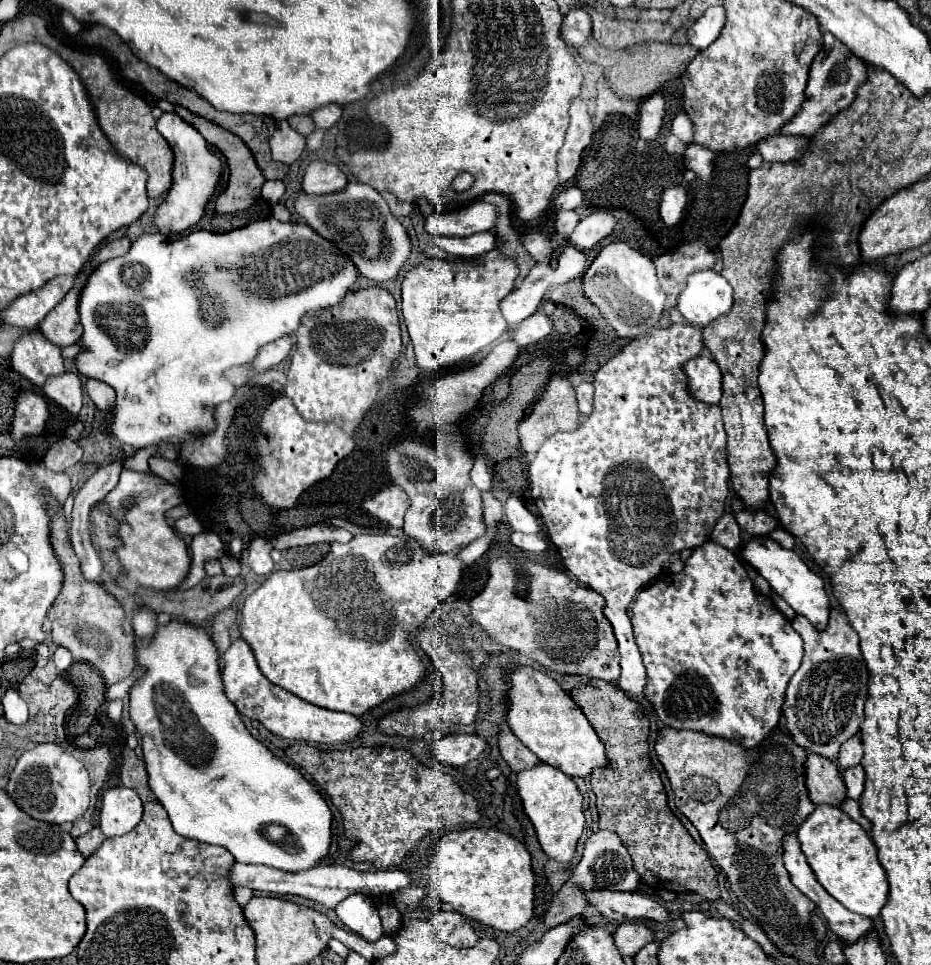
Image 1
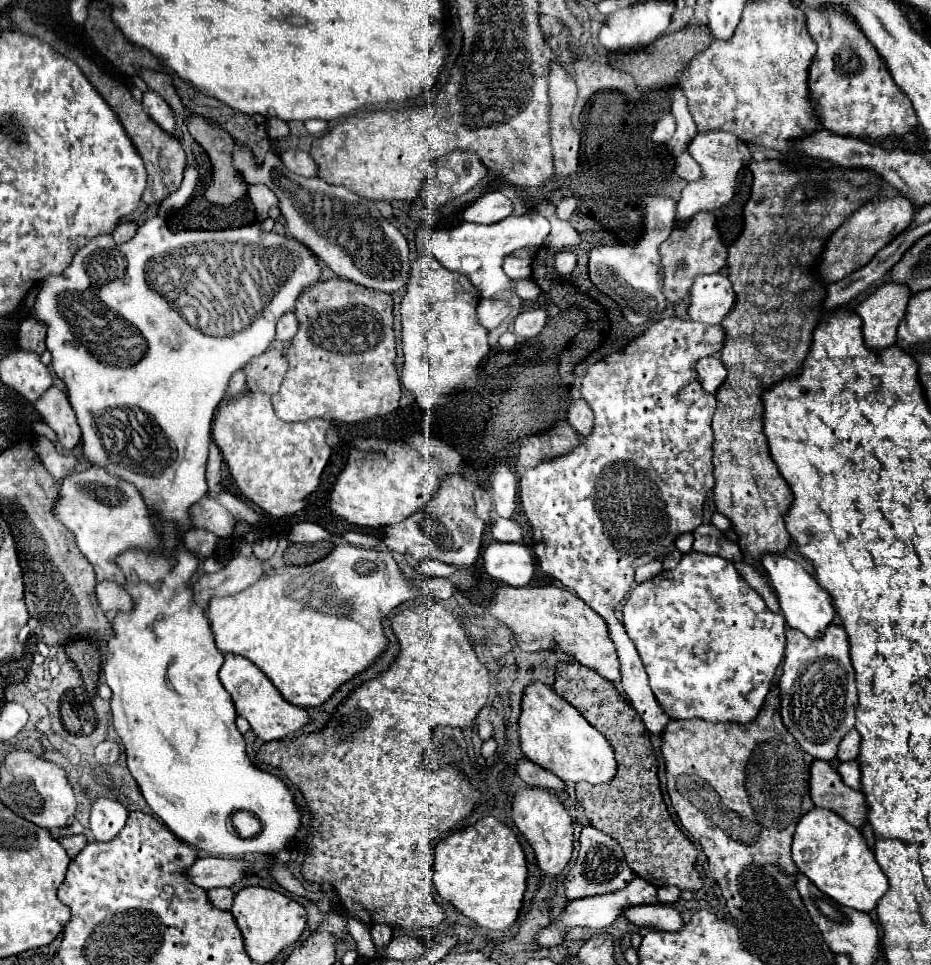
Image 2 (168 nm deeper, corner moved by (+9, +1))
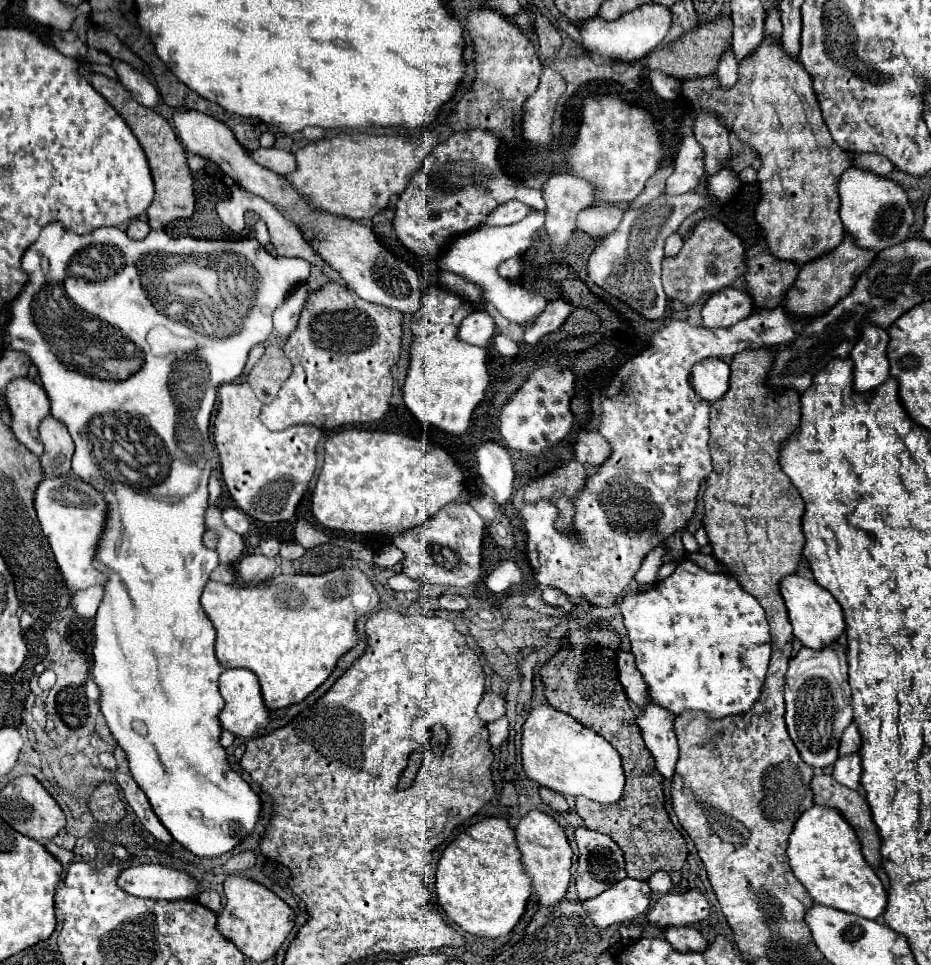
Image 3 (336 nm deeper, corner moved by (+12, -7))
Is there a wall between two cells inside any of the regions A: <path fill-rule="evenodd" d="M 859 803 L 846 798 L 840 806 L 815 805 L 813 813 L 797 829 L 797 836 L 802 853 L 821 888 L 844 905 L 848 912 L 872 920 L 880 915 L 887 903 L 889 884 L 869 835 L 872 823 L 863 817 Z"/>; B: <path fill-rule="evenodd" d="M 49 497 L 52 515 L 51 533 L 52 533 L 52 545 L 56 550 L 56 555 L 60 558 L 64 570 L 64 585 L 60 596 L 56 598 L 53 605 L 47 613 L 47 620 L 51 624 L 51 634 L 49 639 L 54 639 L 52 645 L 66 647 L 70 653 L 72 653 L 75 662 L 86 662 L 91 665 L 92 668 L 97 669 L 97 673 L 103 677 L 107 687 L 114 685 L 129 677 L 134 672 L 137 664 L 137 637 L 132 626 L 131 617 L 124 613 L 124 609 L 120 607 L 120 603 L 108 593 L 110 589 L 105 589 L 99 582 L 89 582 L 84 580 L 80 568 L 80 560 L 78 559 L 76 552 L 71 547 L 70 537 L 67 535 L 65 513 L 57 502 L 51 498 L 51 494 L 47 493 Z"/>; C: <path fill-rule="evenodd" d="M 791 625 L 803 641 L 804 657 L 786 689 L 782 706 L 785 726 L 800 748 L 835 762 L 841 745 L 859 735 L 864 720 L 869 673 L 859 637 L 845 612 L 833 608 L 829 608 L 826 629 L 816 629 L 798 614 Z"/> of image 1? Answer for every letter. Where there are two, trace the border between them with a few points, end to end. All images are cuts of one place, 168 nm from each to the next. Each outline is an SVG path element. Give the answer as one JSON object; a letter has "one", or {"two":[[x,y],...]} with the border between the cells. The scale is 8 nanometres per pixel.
{"A":{"two":[[837,806],[853,819],[868,833]]},"B":"one","C":"one"}

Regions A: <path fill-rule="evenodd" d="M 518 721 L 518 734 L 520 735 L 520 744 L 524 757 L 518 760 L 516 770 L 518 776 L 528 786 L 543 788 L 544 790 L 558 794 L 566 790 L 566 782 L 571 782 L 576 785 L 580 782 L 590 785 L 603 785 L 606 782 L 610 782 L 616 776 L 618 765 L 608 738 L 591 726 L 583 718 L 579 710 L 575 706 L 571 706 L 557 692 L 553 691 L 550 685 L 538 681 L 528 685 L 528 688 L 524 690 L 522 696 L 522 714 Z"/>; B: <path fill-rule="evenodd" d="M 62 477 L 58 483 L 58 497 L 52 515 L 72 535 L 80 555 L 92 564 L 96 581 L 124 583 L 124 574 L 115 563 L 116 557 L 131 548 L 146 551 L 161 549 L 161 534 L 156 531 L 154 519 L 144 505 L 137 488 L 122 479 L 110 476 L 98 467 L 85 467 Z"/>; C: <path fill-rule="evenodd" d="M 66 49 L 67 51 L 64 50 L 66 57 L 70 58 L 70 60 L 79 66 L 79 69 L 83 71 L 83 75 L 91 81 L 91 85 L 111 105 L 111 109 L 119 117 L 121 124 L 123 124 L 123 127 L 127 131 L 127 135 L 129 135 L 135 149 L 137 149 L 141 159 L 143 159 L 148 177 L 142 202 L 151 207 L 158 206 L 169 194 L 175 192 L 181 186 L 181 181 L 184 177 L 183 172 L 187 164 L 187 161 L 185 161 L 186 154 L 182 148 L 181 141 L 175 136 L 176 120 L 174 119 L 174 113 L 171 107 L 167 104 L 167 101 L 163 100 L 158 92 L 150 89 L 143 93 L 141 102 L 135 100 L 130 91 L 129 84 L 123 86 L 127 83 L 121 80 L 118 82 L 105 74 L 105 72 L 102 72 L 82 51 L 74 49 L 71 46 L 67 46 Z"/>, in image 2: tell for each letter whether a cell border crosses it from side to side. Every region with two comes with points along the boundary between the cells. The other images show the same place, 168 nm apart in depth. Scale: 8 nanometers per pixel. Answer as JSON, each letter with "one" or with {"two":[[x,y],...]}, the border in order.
{"A":{"two":[[524,757],[551,771],[565,782]]},"B":"one","C":{"two":[[141,102],[148,115],[166,131],[174,135]]}}

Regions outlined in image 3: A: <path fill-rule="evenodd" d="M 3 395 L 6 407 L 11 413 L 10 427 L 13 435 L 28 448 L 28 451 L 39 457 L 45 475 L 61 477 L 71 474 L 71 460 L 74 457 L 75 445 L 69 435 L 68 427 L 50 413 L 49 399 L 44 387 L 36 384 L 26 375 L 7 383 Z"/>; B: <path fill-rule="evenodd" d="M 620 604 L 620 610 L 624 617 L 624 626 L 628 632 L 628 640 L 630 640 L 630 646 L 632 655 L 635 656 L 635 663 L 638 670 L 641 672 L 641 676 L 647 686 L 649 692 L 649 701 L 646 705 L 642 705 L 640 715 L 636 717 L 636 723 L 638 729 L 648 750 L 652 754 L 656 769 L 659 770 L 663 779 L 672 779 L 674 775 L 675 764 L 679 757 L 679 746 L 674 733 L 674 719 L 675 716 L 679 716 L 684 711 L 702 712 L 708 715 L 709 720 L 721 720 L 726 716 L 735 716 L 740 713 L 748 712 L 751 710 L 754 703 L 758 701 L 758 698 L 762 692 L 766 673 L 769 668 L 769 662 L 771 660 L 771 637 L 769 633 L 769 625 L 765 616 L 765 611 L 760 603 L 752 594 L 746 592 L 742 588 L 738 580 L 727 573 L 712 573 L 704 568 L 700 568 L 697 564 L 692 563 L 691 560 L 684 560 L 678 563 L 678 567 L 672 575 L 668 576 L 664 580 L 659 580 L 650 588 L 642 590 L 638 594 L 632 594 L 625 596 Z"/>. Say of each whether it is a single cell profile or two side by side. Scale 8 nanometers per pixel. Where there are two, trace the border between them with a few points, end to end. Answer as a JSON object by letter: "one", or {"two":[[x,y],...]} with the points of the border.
{"A":{"two":[[49,413],[38,424],[38,434],[43,446],[43,452],[39,457]]},"B":{"two":[[649,700],[667,709],[674,716]]}}

